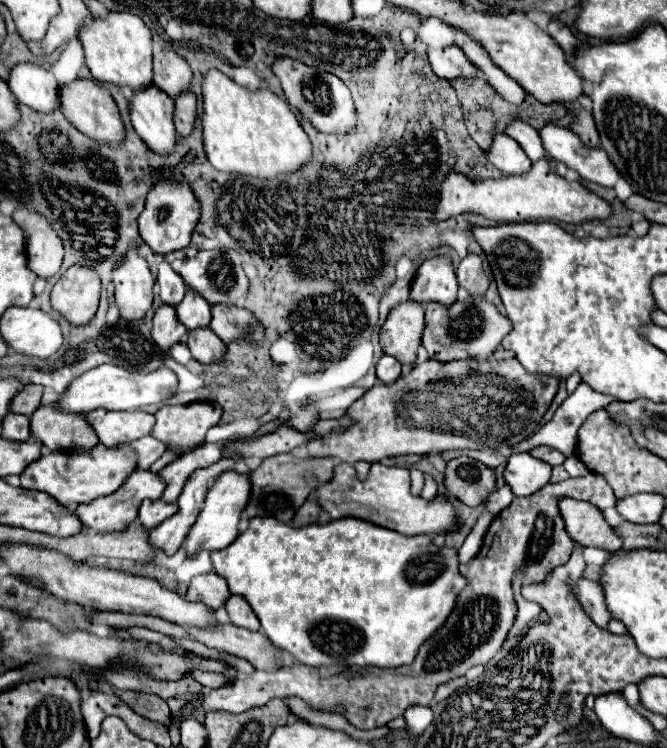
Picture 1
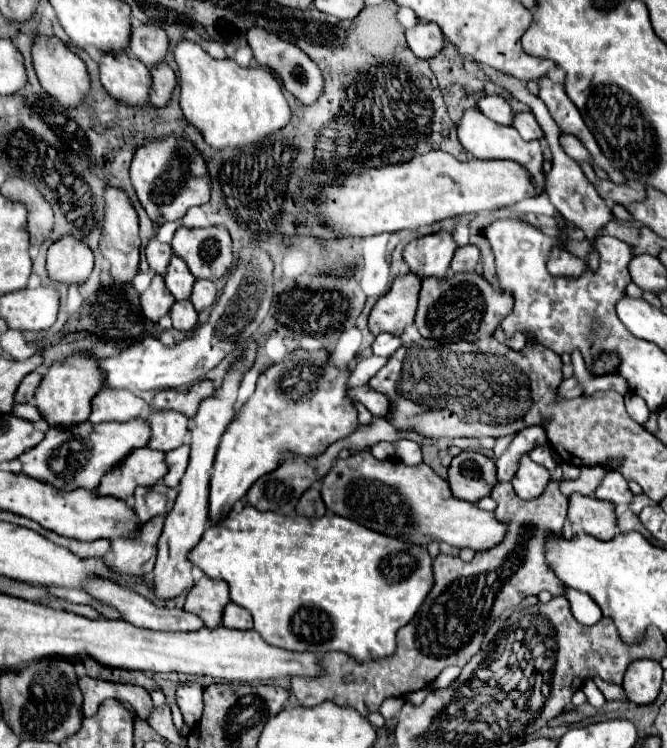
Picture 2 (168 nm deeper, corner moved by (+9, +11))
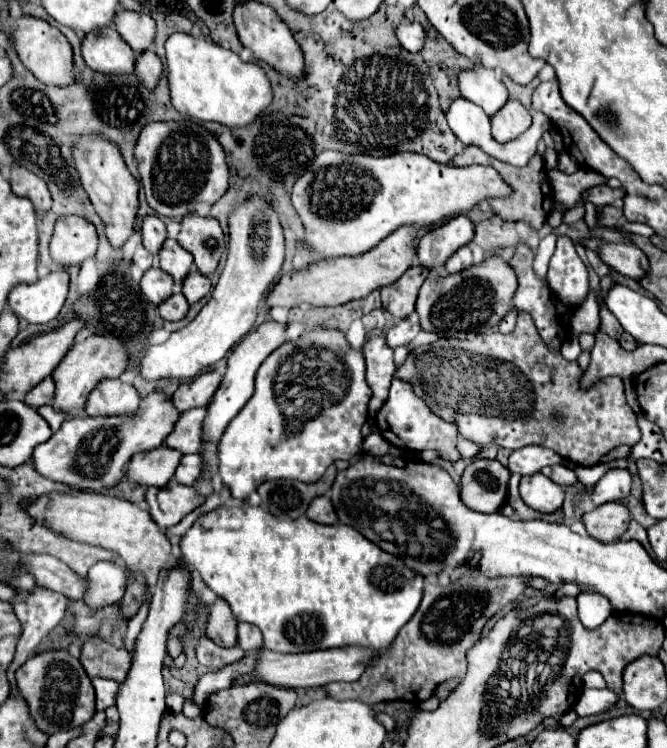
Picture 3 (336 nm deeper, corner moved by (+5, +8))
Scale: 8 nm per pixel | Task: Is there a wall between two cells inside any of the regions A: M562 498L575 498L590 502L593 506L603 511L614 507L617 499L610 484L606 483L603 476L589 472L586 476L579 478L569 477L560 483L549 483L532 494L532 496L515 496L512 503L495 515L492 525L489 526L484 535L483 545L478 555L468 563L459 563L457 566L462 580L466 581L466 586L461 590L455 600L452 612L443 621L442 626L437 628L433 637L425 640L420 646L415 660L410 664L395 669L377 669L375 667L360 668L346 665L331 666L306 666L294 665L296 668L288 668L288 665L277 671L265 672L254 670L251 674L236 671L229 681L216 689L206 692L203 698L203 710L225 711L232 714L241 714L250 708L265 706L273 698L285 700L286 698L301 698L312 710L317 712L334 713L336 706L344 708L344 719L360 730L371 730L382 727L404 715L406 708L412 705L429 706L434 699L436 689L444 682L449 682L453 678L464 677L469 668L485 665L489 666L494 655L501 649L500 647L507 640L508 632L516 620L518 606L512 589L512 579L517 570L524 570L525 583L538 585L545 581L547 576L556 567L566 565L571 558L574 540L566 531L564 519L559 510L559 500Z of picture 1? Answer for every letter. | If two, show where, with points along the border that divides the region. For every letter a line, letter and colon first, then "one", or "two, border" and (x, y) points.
A: one

